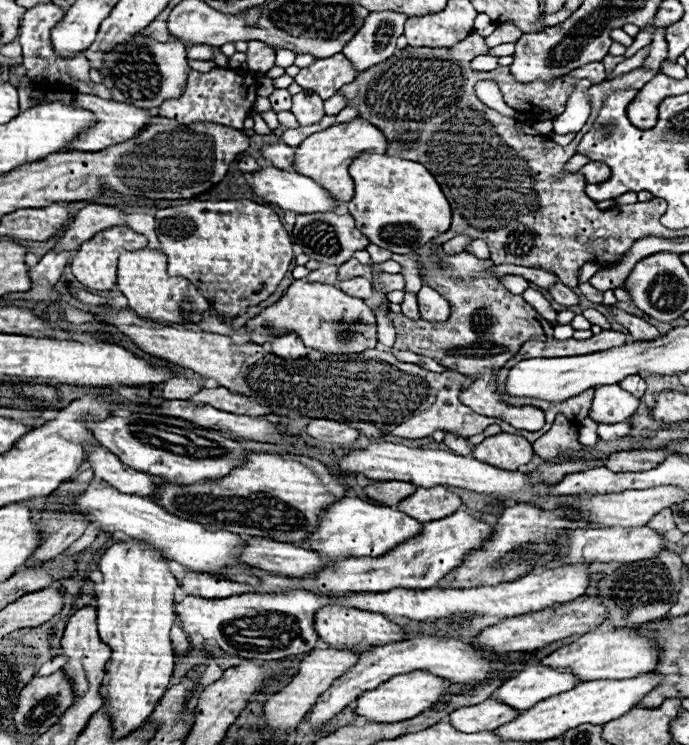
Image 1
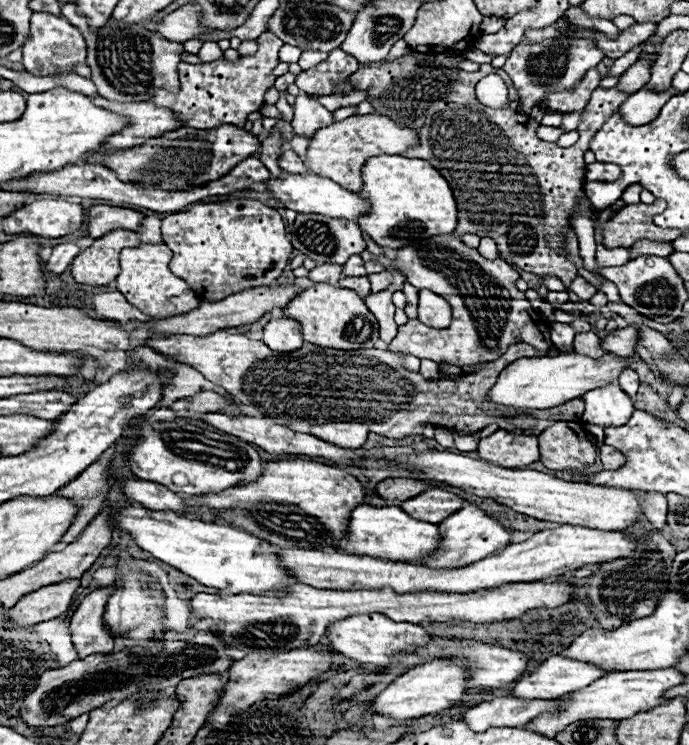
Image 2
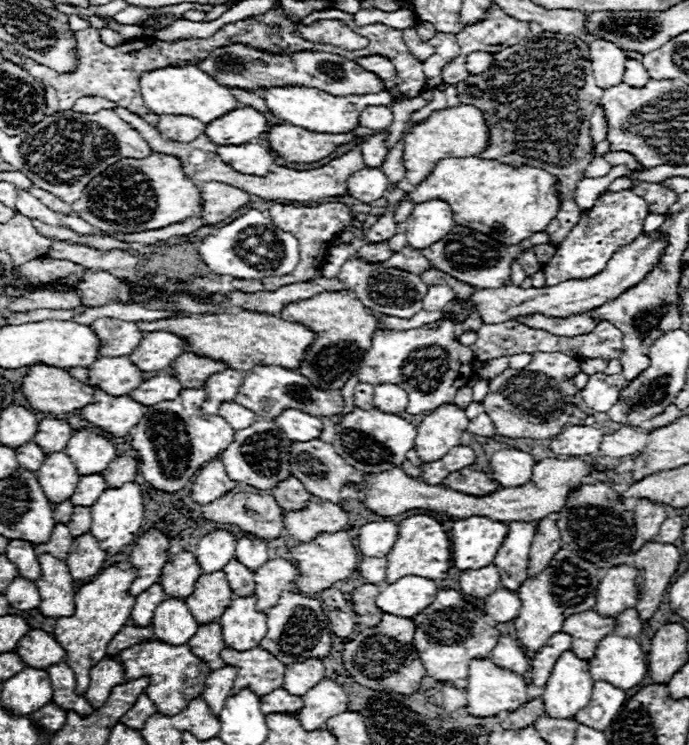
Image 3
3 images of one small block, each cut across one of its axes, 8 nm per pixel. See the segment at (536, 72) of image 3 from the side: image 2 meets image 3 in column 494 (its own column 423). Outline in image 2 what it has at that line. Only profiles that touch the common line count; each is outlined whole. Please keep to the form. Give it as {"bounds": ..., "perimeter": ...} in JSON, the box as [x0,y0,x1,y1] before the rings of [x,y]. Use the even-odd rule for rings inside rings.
{"bounds":[348,52,630,288],"perimeter":[[[408,52],[392,62],[360,68],[348,80],[356,90],[368,92],[368,102],[372,104],[374,114],[388,116],[396,124],[418,132],[418,144],[408,148],[402,156],[426,160],[450,184],[458,206],[458,228],[450,236],[476,234],[480,238],[492,238],[498,244],[502,260],[536,276],[558,276],[568,288],[578,276],[578,270],[564,252],[566,224],[574,222],[580,206],[592,222],[598,224],[598,216],[582,192],[586,174],[584,152],[588,150],[594,132],[602,128],[604,118],[608,118],[630,94],[618,90],[618,86],[600,88],[598,84],[602,76],[596,68],[588,70],[584,80],[572,90],[548,92],[548,96],[538,102],[546,112],[582,110],[590,100],[578,126],[578,142],[570,148],[560,148],[536,138],[538,124],[532,118],[510,108],[492,110],[482,106],[476,100],[474,86],[488,74],[498,74],[504,80],[510,102],[520,100],[518,90],[502,68],[484,64],[478,72],[462,72],[460,68],[454,68],[462,60],[464,52]],[[506,144],[512,152],[506,152]],[[498,166],[504,166],[504,172],[498,172]]]}

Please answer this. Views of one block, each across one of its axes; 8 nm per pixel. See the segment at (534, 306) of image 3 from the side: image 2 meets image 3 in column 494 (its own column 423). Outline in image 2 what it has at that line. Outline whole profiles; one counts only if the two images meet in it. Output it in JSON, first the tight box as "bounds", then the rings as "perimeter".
{"bounds":[418,290,450,328],"perimeter":[[[420,290],[420,304],[418,304],[418,320],[432,328],[448,328],[450,324],[450,304],[434,294],[432,290]]]}

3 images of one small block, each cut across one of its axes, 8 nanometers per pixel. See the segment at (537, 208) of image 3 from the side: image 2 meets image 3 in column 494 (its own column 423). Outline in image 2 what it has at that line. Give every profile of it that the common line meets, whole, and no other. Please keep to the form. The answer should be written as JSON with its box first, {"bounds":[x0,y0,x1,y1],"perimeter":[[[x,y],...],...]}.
{"bounds":[358,156,456,248],"perimeter":[[[372,156],[362,166],[364,186],[360,196],[370,202],[366,216],[358,224],[378,246],[404,248],[430,236],[456,230],[456,202],[448,182],[424,160],[402,156]]]}

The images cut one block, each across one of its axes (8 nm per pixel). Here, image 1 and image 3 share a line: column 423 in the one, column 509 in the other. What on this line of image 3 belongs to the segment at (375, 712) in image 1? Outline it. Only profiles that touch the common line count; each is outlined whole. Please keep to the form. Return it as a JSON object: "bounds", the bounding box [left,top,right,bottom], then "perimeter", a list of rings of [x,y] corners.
{"bounds":[466,658,530,718],"perimeter":[[[488,658],[486,660],[472,660],[470,662],[470,672],[468,672],[468,686],[466,686],[466,698],[468,698],[468,714],[478,716],[478,718],[488,718],[488,716],[498,716],[500,712],[514,712],[520,706],[524,706],[530,696],[528,696],[528,684],[522,676],[498,668],[492,664]]]}

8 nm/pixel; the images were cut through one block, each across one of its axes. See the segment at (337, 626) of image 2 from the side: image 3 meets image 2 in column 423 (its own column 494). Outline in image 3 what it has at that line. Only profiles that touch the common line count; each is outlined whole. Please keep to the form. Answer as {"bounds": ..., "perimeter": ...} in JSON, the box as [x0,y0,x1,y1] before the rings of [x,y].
{"bounds":[414,590,500,682],"perimeter":[[[438,590],[438,596],[430,608],[424,608],[414,616],[418,632],[414,634],[414,646],[426,668],[426,674],[440,682],[454,682],[468,676],[468,664],[472,660],[484,660],[496,646],[500,632],[490,626],[484,612],[462,598],[456,590]]]}

